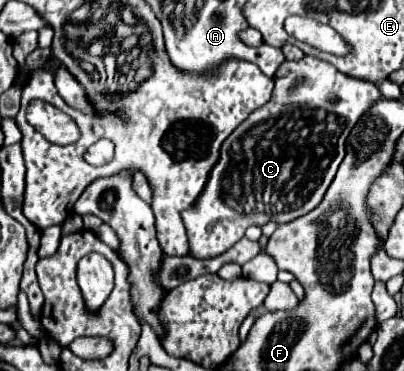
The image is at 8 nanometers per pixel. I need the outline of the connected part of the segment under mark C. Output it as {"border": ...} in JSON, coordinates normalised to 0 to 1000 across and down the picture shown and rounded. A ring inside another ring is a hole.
{"border":[[[755,148],[745,164],[705,164],[691,191],[681,197],[681,240],[676,240],[676,261],[661,272],[661,283],[651,283],[646,294],[631,294],[562,375],[557,385],[547,391],[547,418],[542,418],[542,434],[537,445],[527,450],[522,472],[517,472],[517,488],[498,520],[498,531],[488,536],[488,553],[478,553],[478,563],[463,563],[448,574],[453,585],[453,601],[463,612],[463,639],[468,639],[468,687],[473,693],[488,693],[488,698],[517,698],[517,693],[537,693],[547,687],[552,677],[562,677],[572,660],[582,660],[606,617],[616,606],[651,606],[661,596],[681,596],[681,601],[715,601],[745,580],[760,580],[765,569],[775,569],[795,542],[800,542],[800,526],[804,515],[814,509],[829,466],[834,466],[834,450],[844,439],[844,429],[854,423],[854,375],[864,364],[864,353],[874,348],[874,337],[889,326],[889,315],[913,294],[918,278],[928,278],[933,267],[943,261],[938,240],[928,224],[913,224],[913,218],[889,218],[889,213],[874,213],[874,208],[859,208],[854,197],[834,191],[819,170],[809,164],[795,164],[785,154],[770,154],[770,148]]]}

